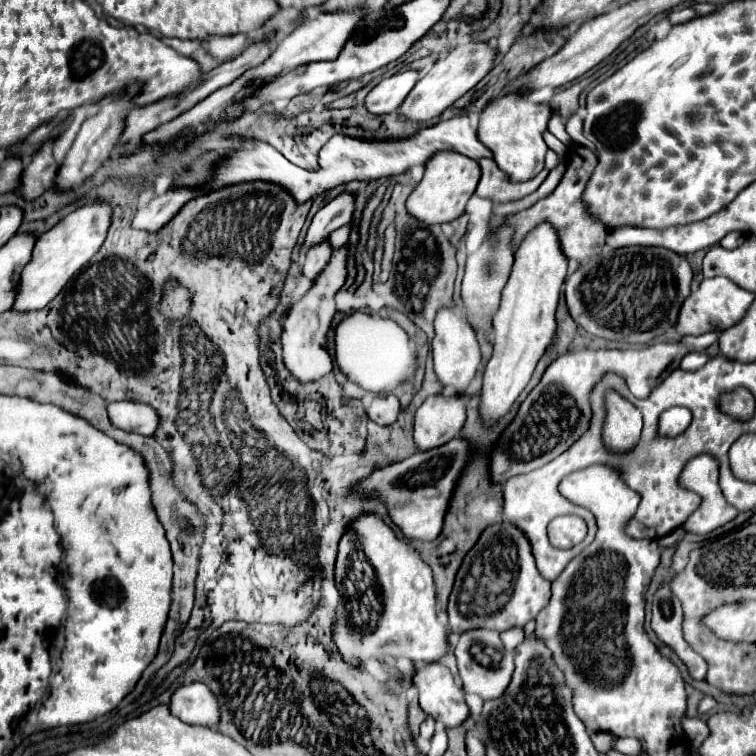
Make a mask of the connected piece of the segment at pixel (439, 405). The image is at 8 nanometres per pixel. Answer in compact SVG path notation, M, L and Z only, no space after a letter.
M464 395L428 397L416 411L414 441L420 451L436 449L452 441L466 421Z

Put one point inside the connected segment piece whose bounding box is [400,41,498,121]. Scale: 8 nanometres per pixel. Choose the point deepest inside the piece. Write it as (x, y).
(459, 70)

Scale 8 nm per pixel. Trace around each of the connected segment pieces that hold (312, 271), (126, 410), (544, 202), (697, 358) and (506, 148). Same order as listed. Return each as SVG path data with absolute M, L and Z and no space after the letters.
M324 239L322 243L316 243L308 249L306 253L306 259L302 263L302 273L312 281L314 277L320 275L320 271L324 269L324 265L328 263L330 259L330 253L332 253L332 247L330 247L330 241Z
M134 401L108 403L108 415L116 427L140 435L154 435L160 421L156 409Z
M570 145L568 151L566 151L566 175L562 179L562 183L556 187L556 191L552 195L548 195L546 199L540 199L534 207L526 209L526 211L520 211L516 213L510 223L516 227L516 233L514 233L514 249L518 249L518 243L524 239L524 235L528 233L528 229L534 229L538 223L542 221L550 221L556 231L558 231L558 237L560 237L560 245L564 249L564 255L576 263L576 261L584 261L588 257L592 257L596 251L602 249L602 245L606 243L606 235L608 235L608 229L604 227L604 223L592 215L588 211L588 205L584 205L584 189L596 169L596 161L598 157L586 149L586 147L580 147L580 145Z
M690 353L690 355L686 355L686 357L682 359L680 367L686 369L686 371L696 371L696 369L700 369L706 361L708 361L706 355L702 355L702 353Z
M504 91L500 97L492 99L482 111L478 123L478 137L492 151L492 159L512 183L528 181L544 169L544 155L548 147L542 139L542 131L548 127L548 119L550 119L548 105L528 103L524 95L510 91Z

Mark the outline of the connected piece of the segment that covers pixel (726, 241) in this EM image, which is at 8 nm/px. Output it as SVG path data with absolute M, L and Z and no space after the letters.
M734 231L734 233L728 233L728 235L720 241L720 245L722 245L724 249L736 249L736 247L740 247L740 245L744 243L744 239L746 239L744 233Z

